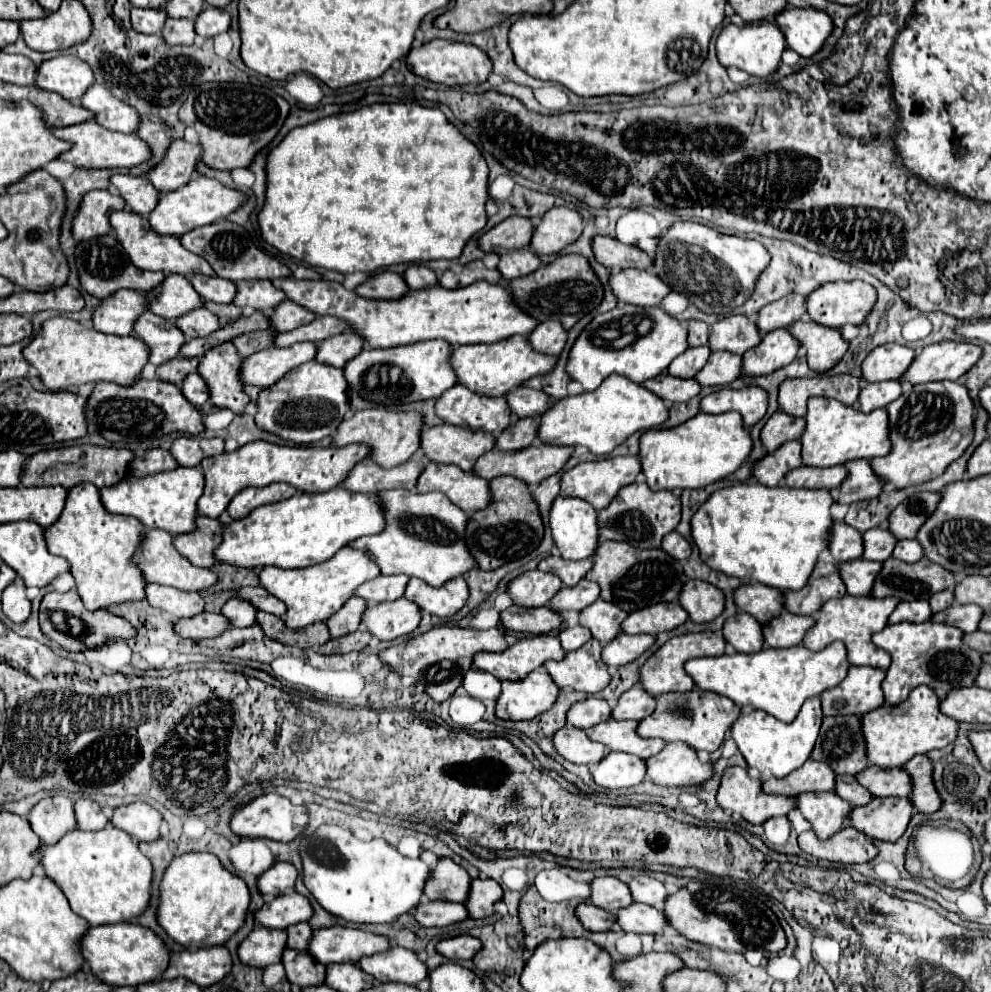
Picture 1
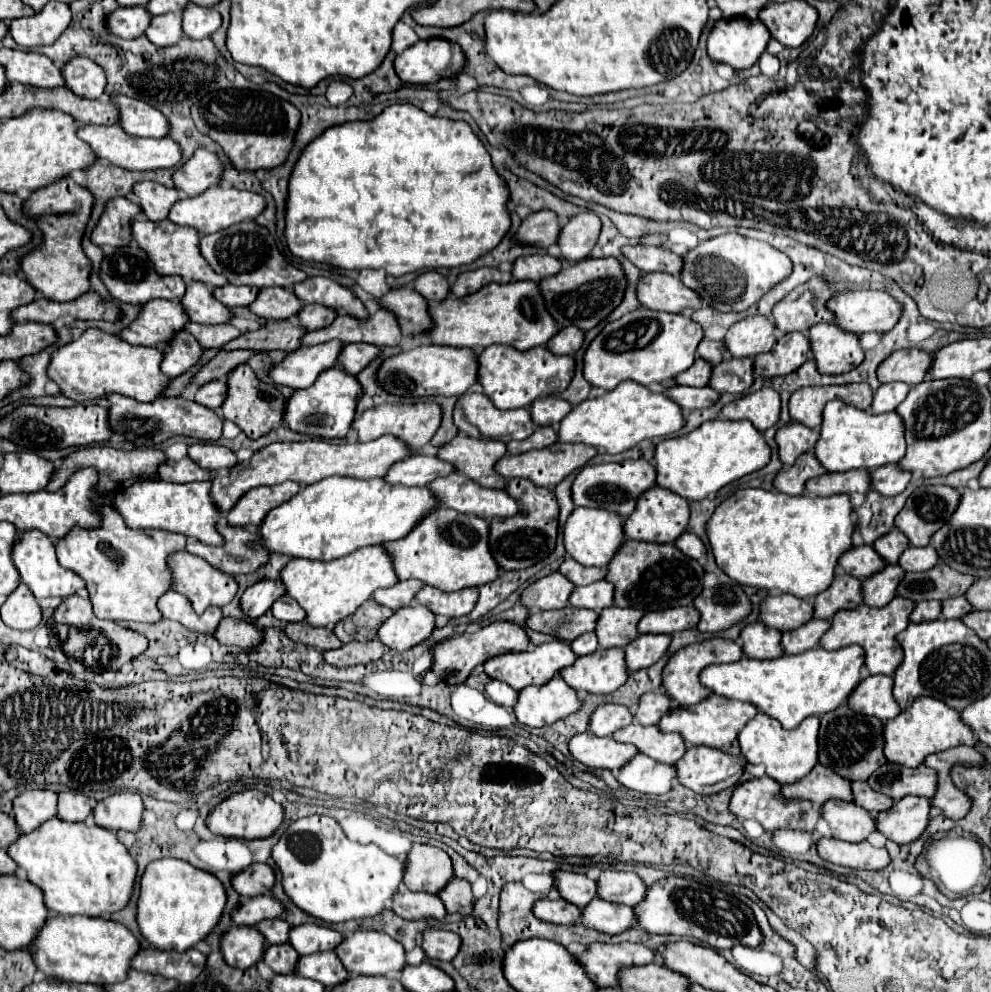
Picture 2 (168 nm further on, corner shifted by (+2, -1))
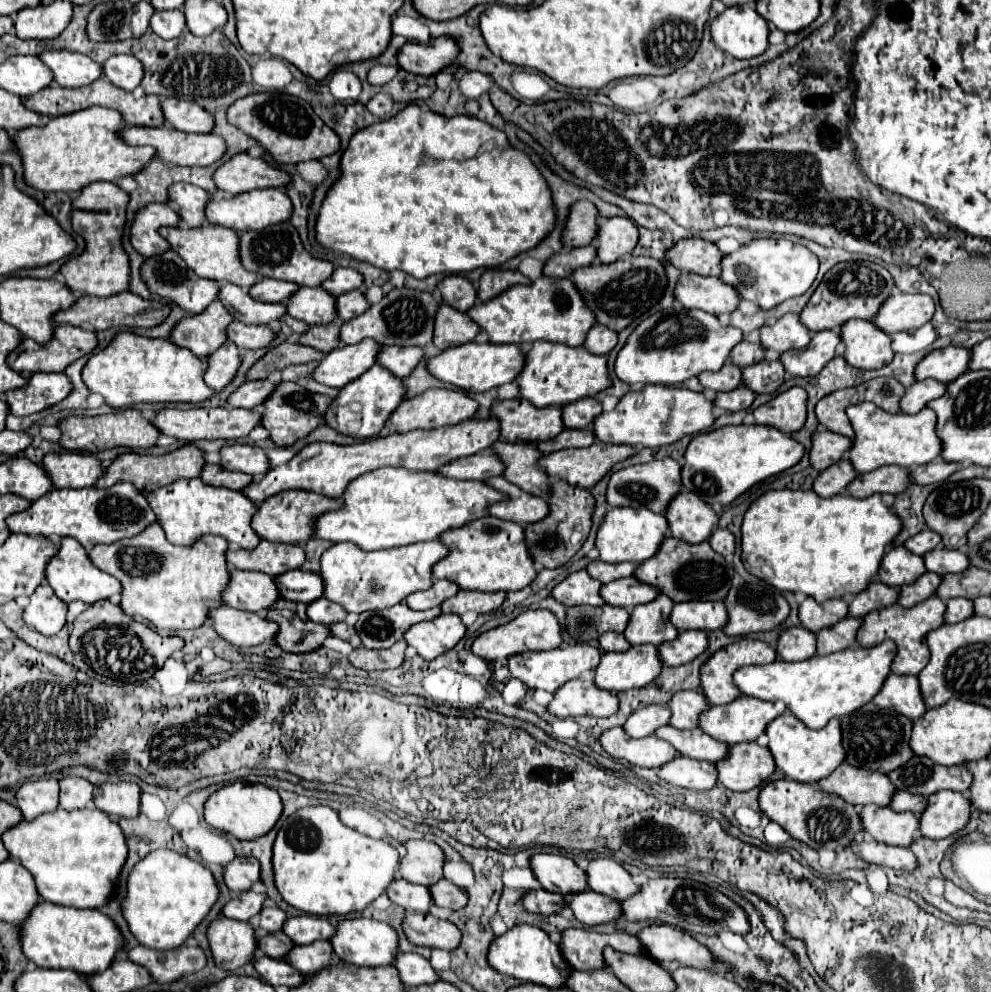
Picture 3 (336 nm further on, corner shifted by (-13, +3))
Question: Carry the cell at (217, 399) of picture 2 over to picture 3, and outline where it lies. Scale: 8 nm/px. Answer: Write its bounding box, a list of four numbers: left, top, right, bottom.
[226,376,276,408]

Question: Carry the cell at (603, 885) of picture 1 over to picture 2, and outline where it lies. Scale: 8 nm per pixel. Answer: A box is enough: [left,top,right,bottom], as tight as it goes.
[553,870,597,908]

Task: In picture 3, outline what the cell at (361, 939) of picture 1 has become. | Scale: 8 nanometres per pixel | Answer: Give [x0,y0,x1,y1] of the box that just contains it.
[284,914,336,946]

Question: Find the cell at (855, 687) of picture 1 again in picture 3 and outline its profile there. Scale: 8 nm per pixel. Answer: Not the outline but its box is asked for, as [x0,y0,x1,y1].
[872,674,926,720]

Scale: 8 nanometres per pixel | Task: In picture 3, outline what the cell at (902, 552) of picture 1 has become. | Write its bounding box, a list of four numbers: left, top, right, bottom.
[924,548,968,574]

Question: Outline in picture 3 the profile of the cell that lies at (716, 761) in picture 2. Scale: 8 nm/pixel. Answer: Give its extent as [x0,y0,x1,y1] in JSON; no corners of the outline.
[718,742,774,790]

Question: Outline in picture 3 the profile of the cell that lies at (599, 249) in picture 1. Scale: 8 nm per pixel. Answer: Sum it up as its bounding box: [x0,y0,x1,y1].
[666,238,722,276]

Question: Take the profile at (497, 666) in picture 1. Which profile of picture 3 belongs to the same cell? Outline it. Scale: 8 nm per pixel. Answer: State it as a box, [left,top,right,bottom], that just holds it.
[508,644,600,692]

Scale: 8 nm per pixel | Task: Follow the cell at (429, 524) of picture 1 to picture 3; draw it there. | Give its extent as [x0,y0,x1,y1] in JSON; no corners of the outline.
[432,516,536,590]

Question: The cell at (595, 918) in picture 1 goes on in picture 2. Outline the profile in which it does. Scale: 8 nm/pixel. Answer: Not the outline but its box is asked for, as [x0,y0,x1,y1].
[533,898,581,924]

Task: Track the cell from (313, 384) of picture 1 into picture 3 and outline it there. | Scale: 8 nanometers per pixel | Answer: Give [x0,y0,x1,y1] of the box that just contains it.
[324,364,404,438]

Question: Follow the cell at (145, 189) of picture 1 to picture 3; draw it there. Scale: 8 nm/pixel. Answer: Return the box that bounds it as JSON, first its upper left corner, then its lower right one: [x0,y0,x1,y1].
[168,184,208,228]

